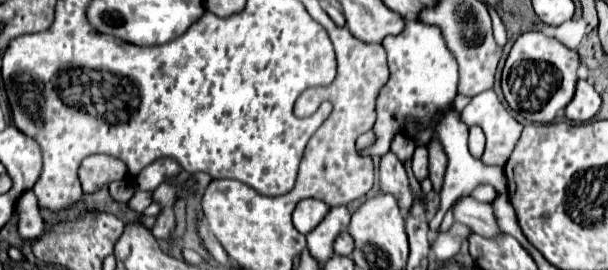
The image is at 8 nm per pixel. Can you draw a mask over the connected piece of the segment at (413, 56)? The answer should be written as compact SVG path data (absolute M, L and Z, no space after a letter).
M410 18L406 20L404 30L396 36L386 36L382 40L382 46L388 54L390 80L382 88L376 106L378 120L374 124L374 132L378 134L378 140L370 150L364 150L362 154L382 156L390 150L392 140L398 134L408 136L410 126L414 126L412 138L416 138L420 132L428 130L436 120L432 138L436 138L442 144L448 156L448 166L440 190L440 208L436 216L430 220L430 232L436 234L450 206L459 197L470 195L477 185L490 184L496 188L498 194L506 194L504 168L486 166L468 152L468 126L462 122L460 112L454 108L454 98L458 94L458 62L454 54L448 50L440 26L432 26L418 18Z

